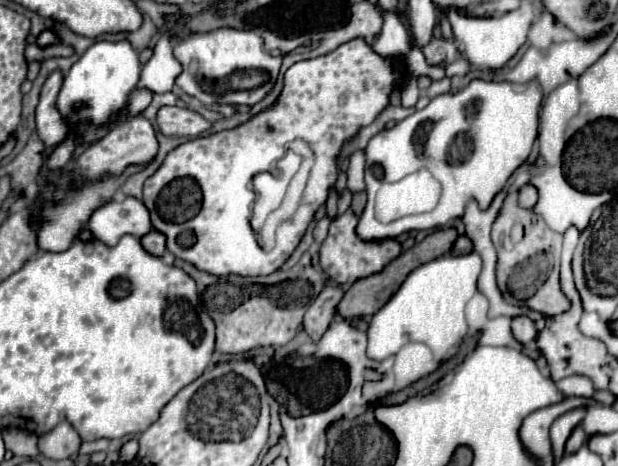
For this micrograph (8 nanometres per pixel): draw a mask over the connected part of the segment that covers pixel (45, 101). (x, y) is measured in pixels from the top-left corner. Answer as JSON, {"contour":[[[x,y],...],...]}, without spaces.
{"contour":[[[53,71],[41,89],[41,97],[37,105],[37,133],[47,147],[55,147],[67,135],[67,123],[55,107],[55,99],[61,89],[61,83],[63,83],[63,75],[59,71]]]}

